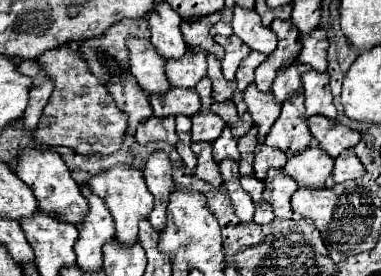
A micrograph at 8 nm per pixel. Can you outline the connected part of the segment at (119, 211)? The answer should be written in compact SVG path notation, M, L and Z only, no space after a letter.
M114 166L108 172L104 172L102 176L94 176L88 180L88 188L92 194L100 196L114 222L116 222L116 240L124 246L132 246L138 242L138 222L146 220L154 208L154 198L150 196L150 190L144 184L144 176L140 170L130 168L130 166Z

